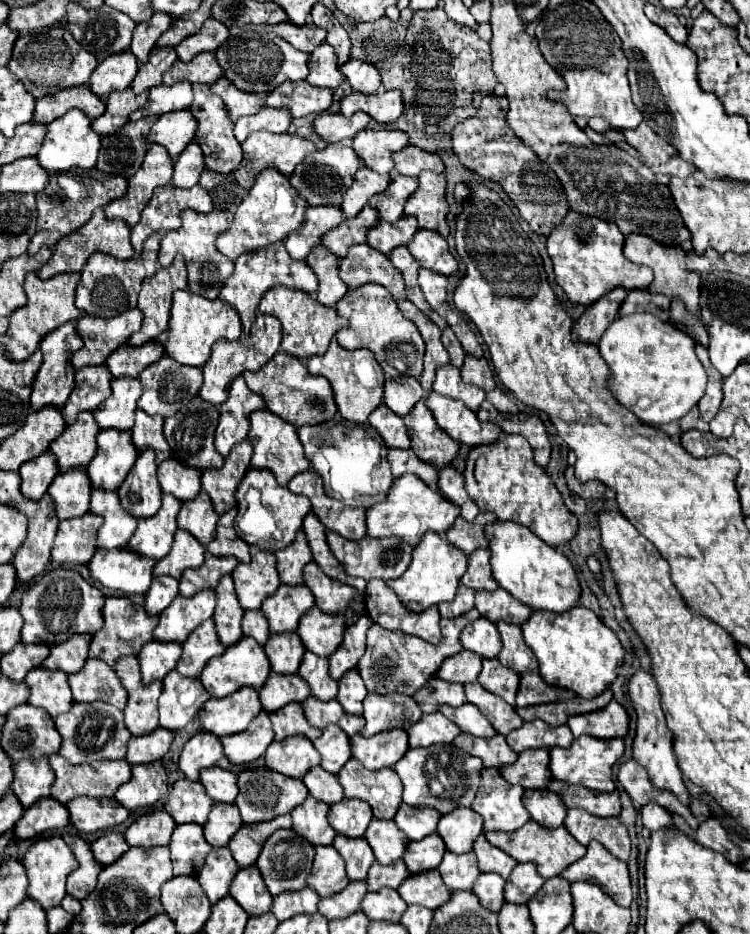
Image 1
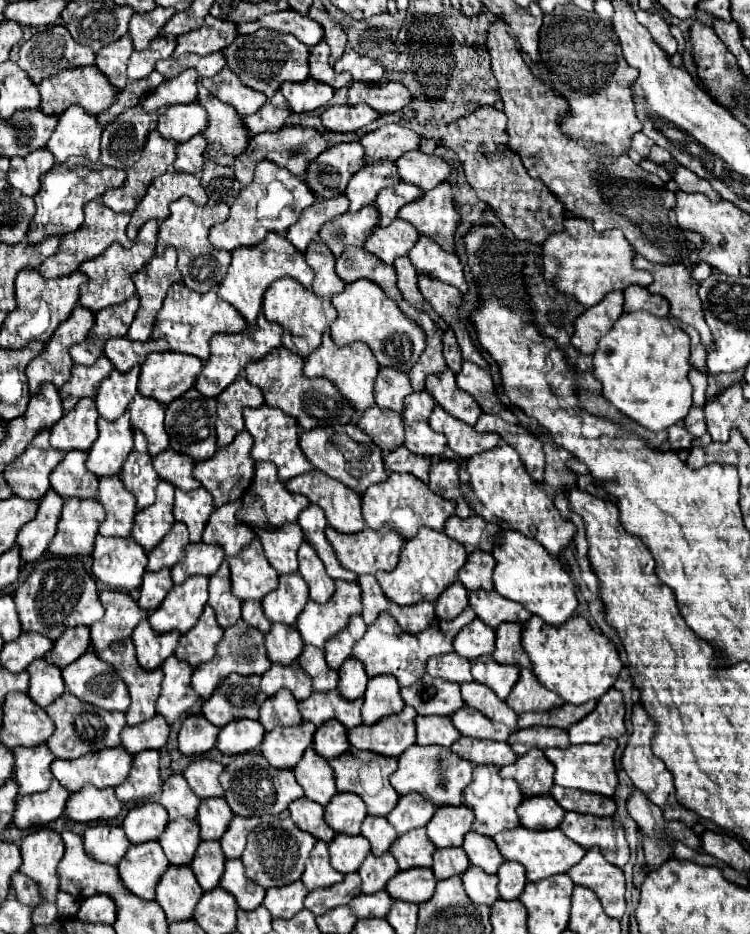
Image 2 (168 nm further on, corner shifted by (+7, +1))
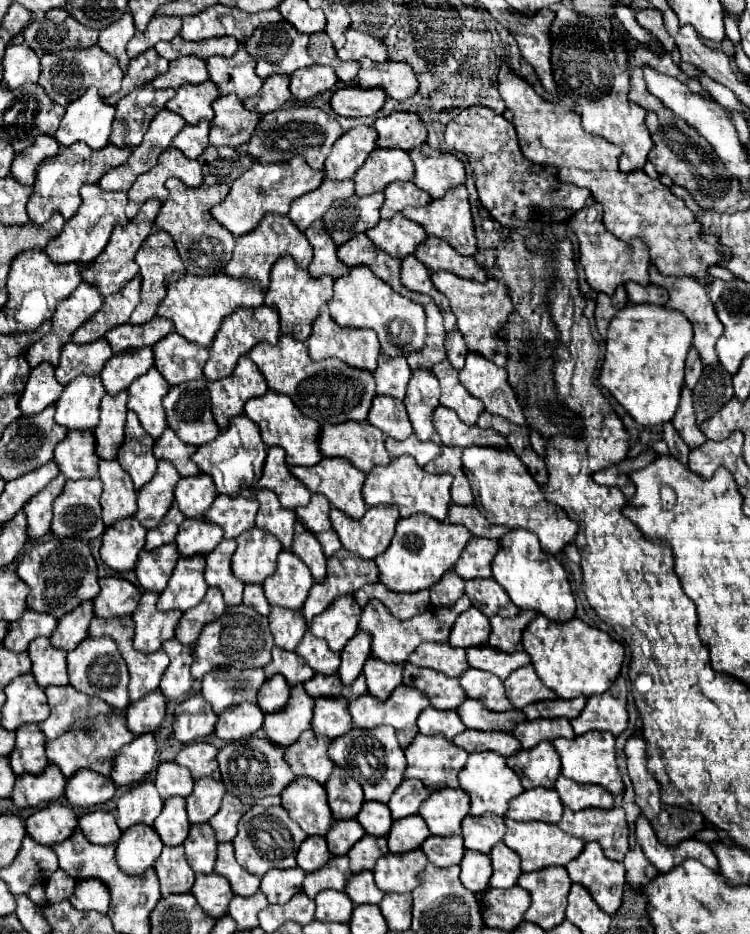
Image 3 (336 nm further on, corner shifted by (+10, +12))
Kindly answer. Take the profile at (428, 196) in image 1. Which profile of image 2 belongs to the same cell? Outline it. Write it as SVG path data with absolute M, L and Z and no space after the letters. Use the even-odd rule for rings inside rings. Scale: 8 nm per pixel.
M443 182L425 192L419 200L403 206L399 218L411 222L419 234L433 238L443 250L453 250L453 232L459 224L459 216L453 208L451 184Z

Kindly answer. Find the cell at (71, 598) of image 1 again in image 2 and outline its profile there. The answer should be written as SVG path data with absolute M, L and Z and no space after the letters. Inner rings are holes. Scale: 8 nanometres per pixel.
M49 558L43 560L29 578L15 590L15 606L23 632L39 632L49 640L57 640L67 628L91 626L103 618L103 606L93 576L77 560Z

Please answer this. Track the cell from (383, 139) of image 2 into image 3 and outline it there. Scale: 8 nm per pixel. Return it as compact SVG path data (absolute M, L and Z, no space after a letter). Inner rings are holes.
M390 113L374 123L378 131L378 147L398 147L410 151L426 141L426 127L416 113Z

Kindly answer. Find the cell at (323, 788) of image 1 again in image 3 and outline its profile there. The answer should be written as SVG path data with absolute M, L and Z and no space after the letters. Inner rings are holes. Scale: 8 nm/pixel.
M306 729L286 749L286 763L290 765L294 775L306 775L324 785L334 767L334 763L326 753L328 745L330 745L328 737L314 735L312 729Z

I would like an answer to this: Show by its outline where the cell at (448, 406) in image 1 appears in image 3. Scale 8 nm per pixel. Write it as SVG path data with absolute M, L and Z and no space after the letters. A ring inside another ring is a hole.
M436 407L434 419L432 419L442 445L448 447L496 447L496 449L508 449L508 441L500 437L500 433L492 433L492 429L480 429L478 425L464 425L456 413L452 413L448 407Z

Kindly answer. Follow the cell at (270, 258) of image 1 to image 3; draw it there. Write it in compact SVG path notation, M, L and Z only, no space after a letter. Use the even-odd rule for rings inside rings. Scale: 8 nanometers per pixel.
M272 213L272 217L264 217L264 221L260 221L260 225L248 233L248 237L238 237L236 239L236 247L234 247L234 255L232 261L226 265L224 273L230 277L248 277L248 279L256 279L262 289L268 289L270 283L270 267L274 265L276 259L280 259L284 253L292 255L296 259L296 263L306 269L310 265L312 259L312 245L308 243L304 231L300 231L292 219L288 215L284 217L276 217L276 213Z

